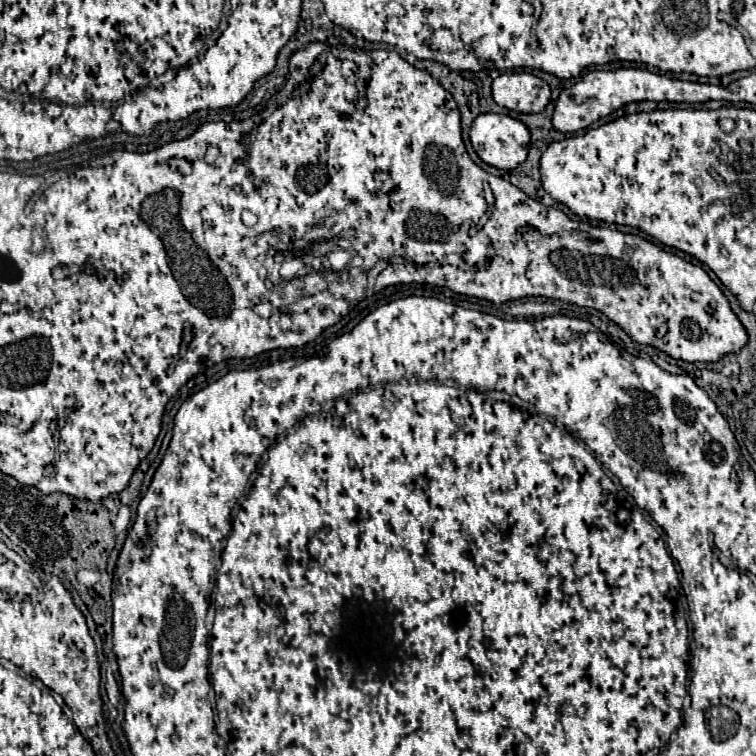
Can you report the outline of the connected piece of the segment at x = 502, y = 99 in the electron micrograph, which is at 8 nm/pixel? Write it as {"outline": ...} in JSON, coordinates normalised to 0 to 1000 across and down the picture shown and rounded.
{"outline":[[[700,95],[665,98],[652,106],[652,132],[681,148],[716,148],[729,132],[729,116]]]}

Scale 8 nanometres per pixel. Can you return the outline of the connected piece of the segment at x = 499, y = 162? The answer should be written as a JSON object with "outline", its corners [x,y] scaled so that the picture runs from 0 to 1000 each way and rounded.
{"outline":[[[652,148],[634,151],[628,156],[623,175],[620,175],[620,183],[623,183],[626,198],[631,201],[631,206],[639,214],[644,214],[660,225],[679,225],[687,217],[692,217],[697,212],[700,188],[702,188],[702,177],[689,159],[676,156],[671,151],[652,151]]]}

